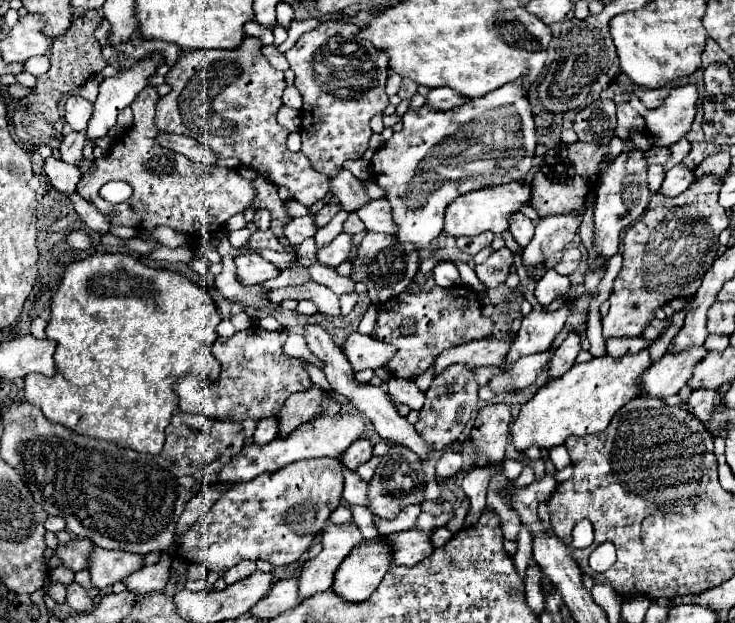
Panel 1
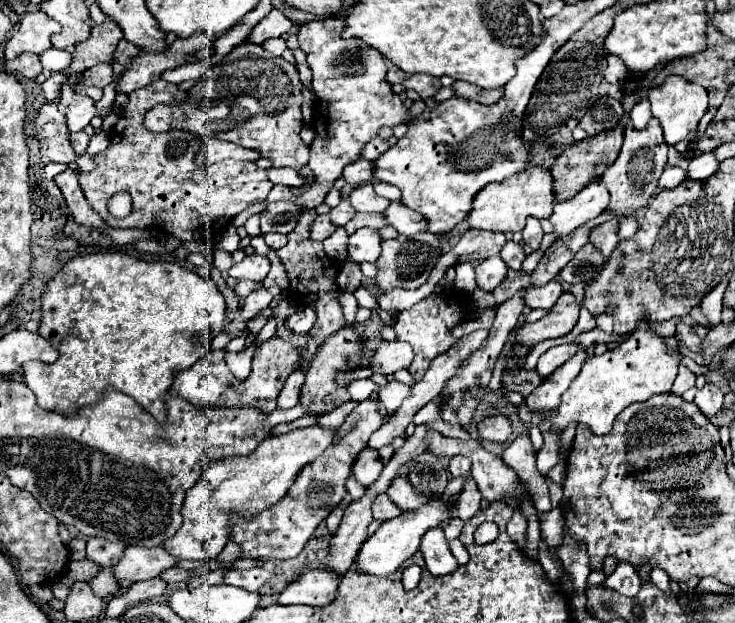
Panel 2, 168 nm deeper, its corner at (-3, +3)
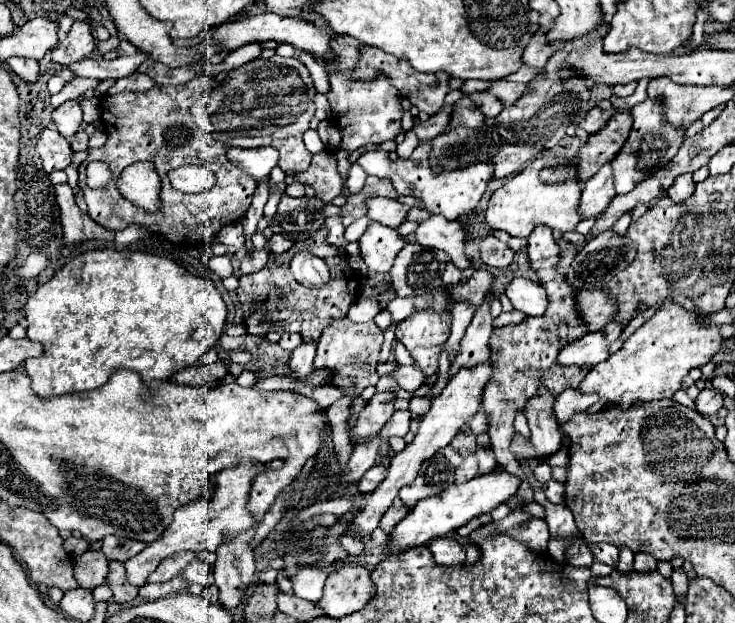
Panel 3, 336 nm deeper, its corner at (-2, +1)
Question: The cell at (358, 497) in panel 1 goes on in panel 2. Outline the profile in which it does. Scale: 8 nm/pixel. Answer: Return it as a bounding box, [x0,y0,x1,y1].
[373,493,401,521]

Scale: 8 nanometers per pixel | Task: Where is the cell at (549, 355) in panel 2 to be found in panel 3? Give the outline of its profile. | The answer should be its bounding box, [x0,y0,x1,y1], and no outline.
[558,329,610,365]

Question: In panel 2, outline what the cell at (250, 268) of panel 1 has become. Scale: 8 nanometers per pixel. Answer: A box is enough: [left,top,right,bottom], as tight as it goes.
[229,253,269,281]

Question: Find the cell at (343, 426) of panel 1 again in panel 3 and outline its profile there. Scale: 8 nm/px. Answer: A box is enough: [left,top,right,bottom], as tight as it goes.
[124,461,280,587]

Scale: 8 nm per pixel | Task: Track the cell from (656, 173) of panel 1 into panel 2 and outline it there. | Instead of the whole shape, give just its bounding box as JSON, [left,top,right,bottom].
[659,165,685,189]

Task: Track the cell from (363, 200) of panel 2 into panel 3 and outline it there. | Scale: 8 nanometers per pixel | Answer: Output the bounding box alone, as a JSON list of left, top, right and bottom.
[368,197,410,229]

